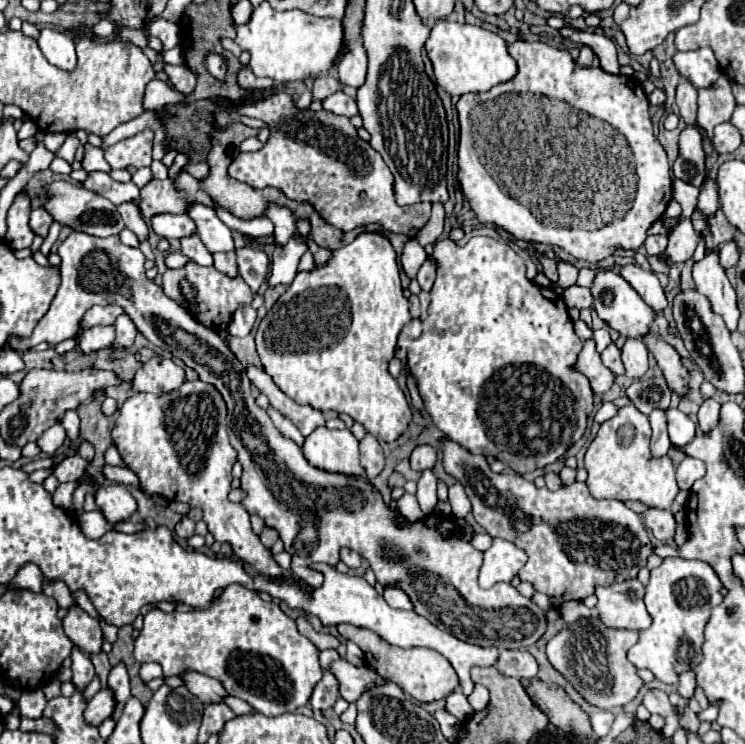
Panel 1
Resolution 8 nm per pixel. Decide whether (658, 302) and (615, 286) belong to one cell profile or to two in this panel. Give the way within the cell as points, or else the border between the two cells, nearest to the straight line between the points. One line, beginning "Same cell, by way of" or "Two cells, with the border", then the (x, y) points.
Two cells, with the border (618, 271), (631, 285), (631, 288), (656, 313)

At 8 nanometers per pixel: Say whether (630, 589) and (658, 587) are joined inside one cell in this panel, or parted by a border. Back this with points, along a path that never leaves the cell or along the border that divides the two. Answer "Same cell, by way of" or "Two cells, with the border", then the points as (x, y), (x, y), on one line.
Two cells, with the border (638, 631), (646, 630), (652, 624), (652, 618), (649, 616), (646, 606), (644, 605), (646, 585)

